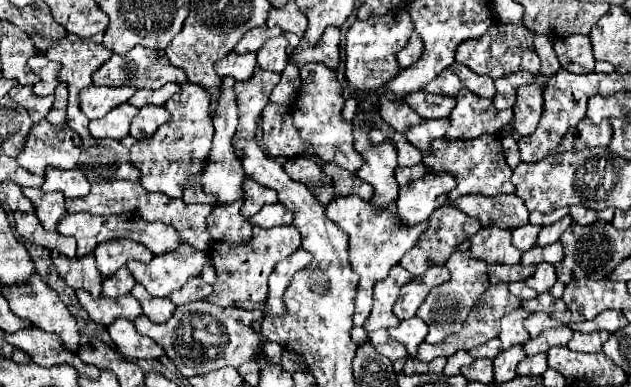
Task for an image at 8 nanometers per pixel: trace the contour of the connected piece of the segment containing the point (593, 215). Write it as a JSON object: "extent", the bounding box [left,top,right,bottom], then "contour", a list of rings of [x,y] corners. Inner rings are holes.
{"extent":[571,206,613,226],"contour":[[[575,206],[575,208],[571,208],[571,218],[573,218],[577,224],[587,226],[587,224],[593,224],[593,222],[597,222],[597,220],[605,220],[605,222],[609,222],[613,216],[611,216],[611,210],[595,212],[595,210],[591,210],[591,208]]]}

